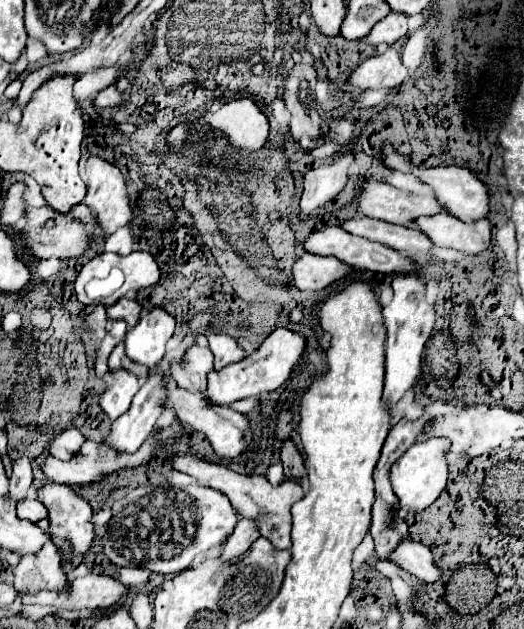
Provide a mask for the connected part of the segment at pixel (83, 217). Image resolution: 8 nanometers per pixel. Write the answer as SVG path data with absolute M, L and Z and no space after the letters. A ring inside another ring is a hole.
M77 203L69 213L57 213L55 209L49 209L49 205L33 207L27 209L27 221L27 227L21 229L21 235L25 239L23 247L37 259L79 257L89 249L91 239L97 231L97 221L93 221L93 213L89 213L89 207L85 203Z

